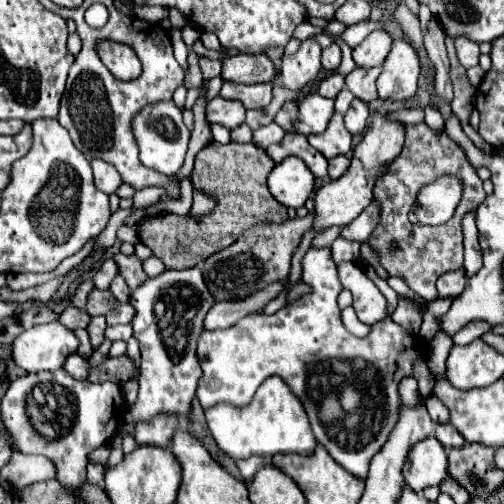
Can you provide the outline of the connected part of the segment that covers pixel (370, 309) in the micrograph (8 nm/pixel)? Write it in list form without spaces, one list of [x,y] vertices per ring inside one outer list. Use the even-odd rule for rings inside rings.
[[[344,262],[337,267],[340,282],[354,296],[354,308],[360,322],[372,326],[388,316],[388,302],[376,284],[362,272],[356,262]]]

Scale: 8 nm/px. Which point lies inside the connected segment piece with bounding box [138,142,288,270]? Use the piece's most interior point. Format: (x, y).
(234, 175)

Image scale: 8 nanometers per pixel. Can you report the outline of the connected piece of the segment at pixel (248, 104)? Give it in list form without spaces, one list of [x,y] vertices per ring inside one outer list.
[[[224,80],[220,96],[226,100],[238,100],[244,108],[264,108],[272,100],[272,84],[234,84]]]

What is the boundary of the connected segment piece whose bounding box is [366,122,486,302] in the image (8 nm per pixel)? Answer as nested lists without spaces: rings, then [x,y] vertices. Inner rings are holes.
[[[426,122],[420,124],[408,124],[404,126],[406,140],[402,146],[402,152],[396,160],[388,164],[388,170],[376,180],[374,184],[374,200],[380,204],[380,222],[376,224],[374,232],[366,240],[370,248],[378,254],[380,266],[388,272],[388,276],[400,276],[408,288],[418,294],[422,300],[430,302],[438,298],[436,280],[448,270],[462,268],[462,232],[460,232],[460,220],[464,212],[476,210],[482,200],[486,198],[486,192],[482,188],[482,180],[478,178],[474,166],[468,162],[464,150],[458,142],[454,142],[446,130],[434,132],[426,126]],[[452,172],[456,176],[462,176],[466,188],[464,196],[448,224],[428,228],[428,226],[416,226],[408,222],[408,212],[412,208],[412,200],[416,200],[416,192],[422,184],[428,184],[428,180],[434,180],[438,174]]]

